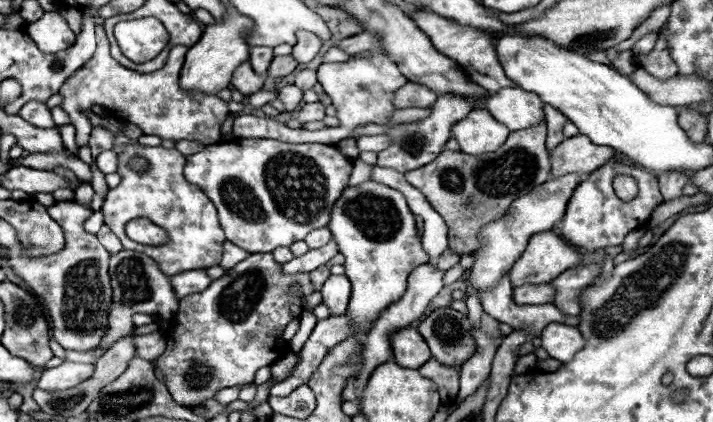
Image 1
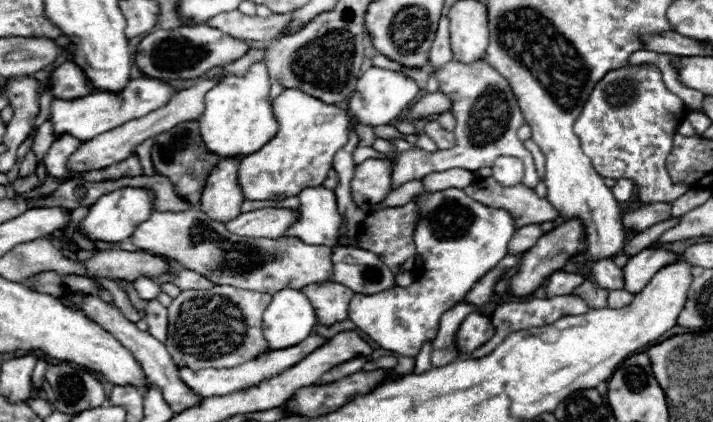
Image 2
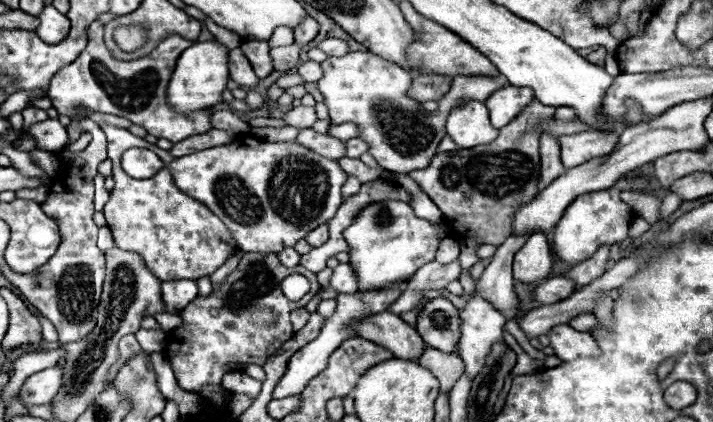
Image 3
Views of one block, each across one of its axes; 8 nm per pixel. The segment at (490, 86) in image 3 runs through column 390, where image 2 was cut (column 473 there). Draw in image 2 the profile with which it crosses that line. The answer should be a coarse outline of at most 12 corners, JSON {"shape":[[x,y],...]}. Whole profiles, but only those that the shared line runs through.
{"shape":[[484,60],[436,72],[452,98],[456,146],[398,156],[392,190],[450,168],[520,158],[526,122],[508,82]]}

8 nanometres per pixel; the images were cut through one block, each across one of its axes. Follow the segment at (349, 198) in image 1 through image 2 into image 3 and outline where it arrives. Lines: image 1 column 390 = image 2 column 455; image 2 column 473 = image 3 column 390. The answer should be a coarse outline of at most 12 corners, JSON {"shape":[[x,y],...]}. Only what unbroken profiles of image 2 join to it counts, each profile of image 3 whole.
{"shape":[[410,204],[364,206],[344,230],[358,292],[434,260],[432,222]]}

